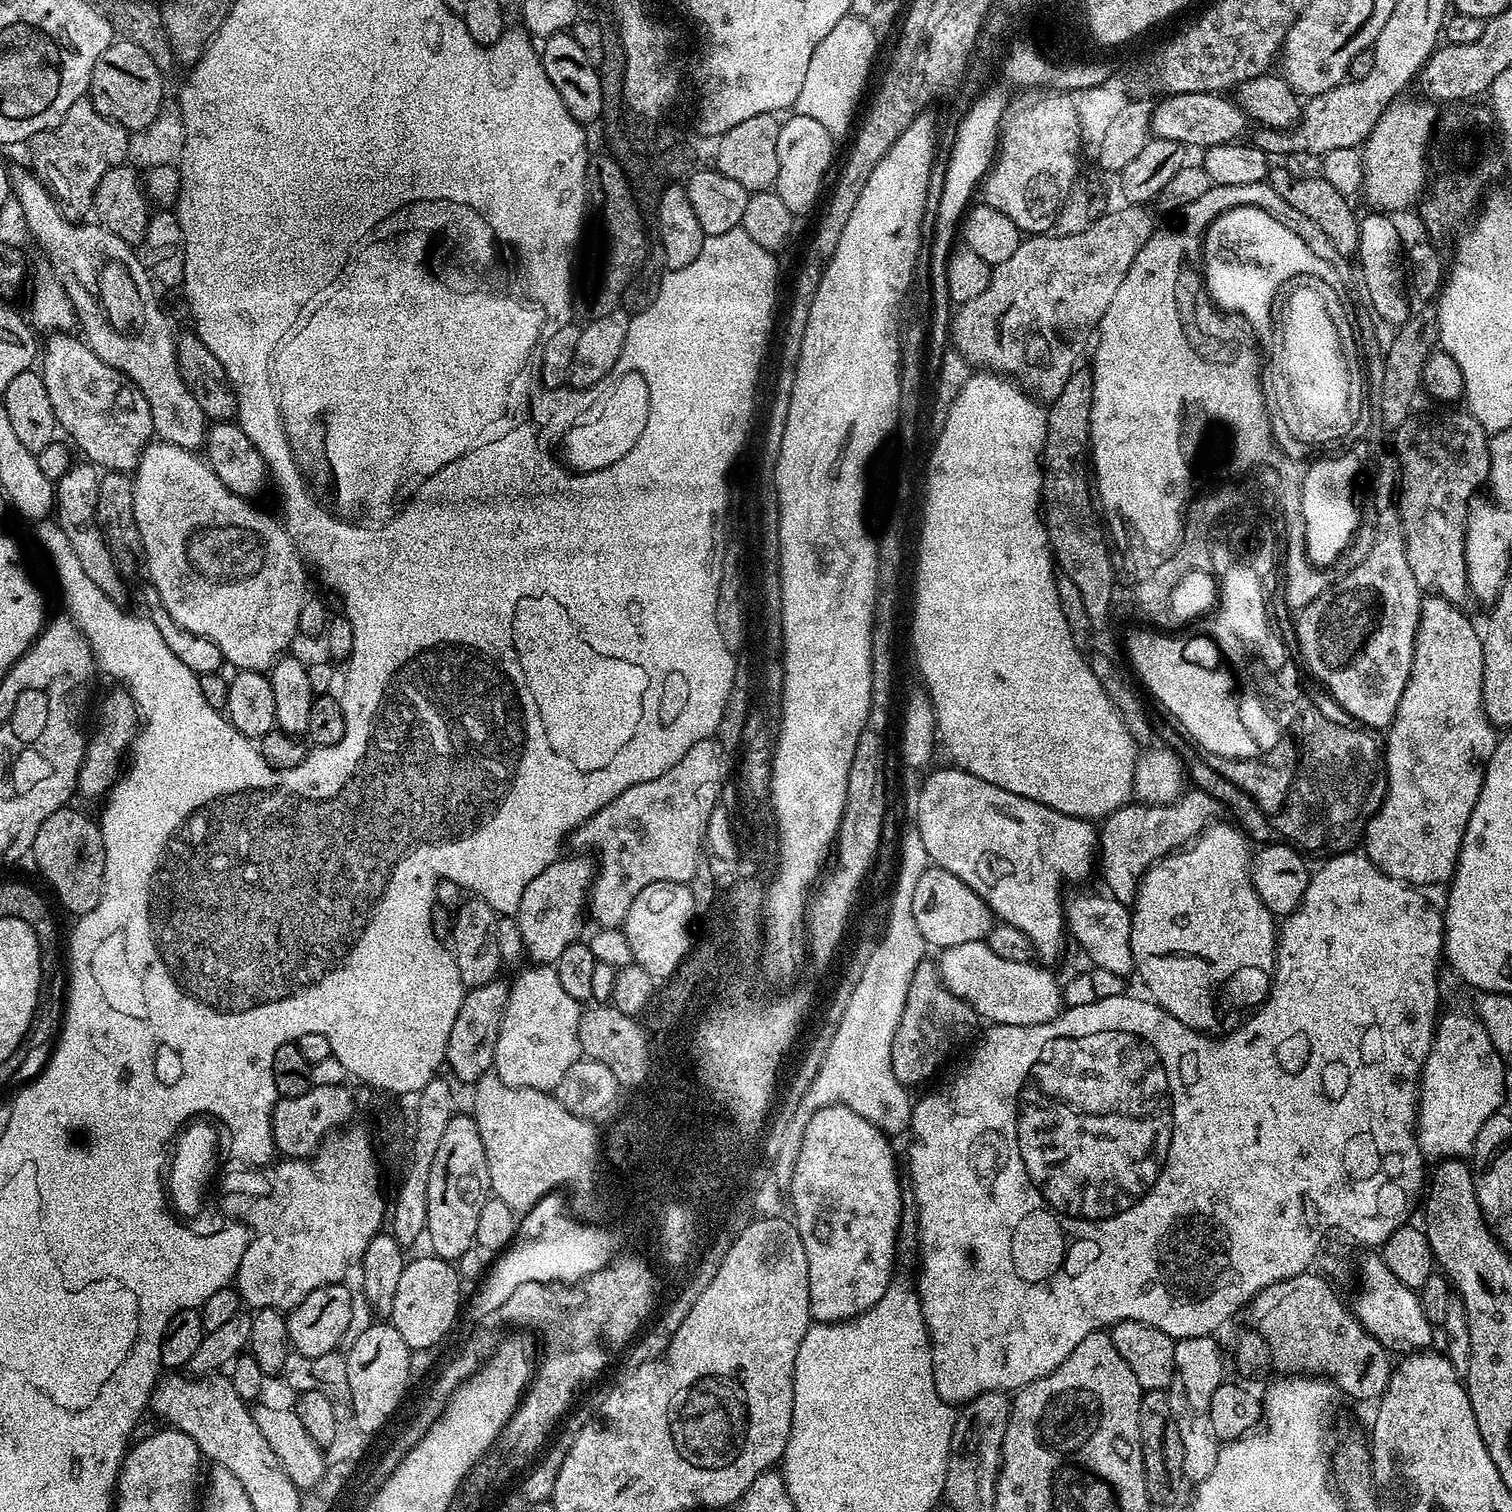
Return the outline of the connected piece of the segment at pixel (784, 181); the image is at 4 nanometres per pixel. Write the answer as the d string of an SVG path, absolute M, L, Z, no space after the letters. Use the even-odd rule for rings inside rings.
M789 115L789 120L785 119L780 126L778 134L778 178L774 189L786 202L786 206L793 214L808 212L816 204L816 199L820 196L820 187L824 184L824 175L828 172L828 167L832 164L832 144L834 138L819 122L814 122L814 118L805 116Z

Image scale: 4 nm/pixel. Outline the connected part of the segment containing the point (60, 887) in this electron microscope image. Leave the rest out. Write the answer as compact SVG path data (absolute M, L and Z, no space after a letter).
M72 807L60 808L50 814L46 822L42 822L42 827L38 829L32 843L30 856L31 859L36 859L45 882L56 891L56 896L64 903L65 910L73 912L73 917L79 918L94 910L104 893L106 850L99 823Z

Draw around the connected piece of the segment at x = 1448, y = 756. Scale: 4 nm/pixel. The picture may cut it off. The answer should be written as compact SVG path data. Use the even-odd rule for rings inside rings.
M1428 594L1420 602L1420 629L1416 632L1412 676L1402 690L1396 717L1386 729L1388 744L1383 749L1388 773L1388 792L1362 833L1363 855L1381 872L1413 886L1447 885L1456 872L1464 831L1478 802L1484 775L1496 749L1497 729L1488 721L1482 698L1484 642L1481 633L1446 598Z

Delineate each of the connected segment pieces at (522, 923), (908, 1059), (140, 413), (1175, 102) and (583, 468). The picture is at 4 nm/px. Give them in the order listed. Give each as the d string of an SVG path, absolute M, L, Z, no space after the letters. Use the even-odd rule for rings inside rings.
M564 854L546 866L542 874L538 874L538 878L534 878L534 882L522 890L514 919L524 943L524 952L532 959L529 961L533 965L555 965L558 954L581 939L580 923L584 916L580 913L580 907L589 903L593 879L593 861L591 864L584 856Z
M921 960L914 970L910 990L906 994L906 1006L892 1043L892 1069L898 1082L905 1086L930 1079L943 1066L952 1047L975 1034L978 1023L976 1011L941 984L937 965L933 961L931 964L930 960Z
M52 334L42 344L42 363L38 371L46 382L46 394L50 394L50 406L56 415L56 423L72 435L71 443L85 452L91 463L104 470L111 470L116 474L128 474L136 467L136 461L140 459L144 445L153 439L152 415L145 400L137 399L136 405L132 405L134 392L126 386L126 381L118 370L114 370L98 354L88 349L88 345L76 334Z
M1215 92L1165 95L1165 100L1153 107L1151 135L1158 140L1173 140L1181 146L1193 144L1194 147L1200 148L1199 150L1239 141L1240 131L1249 126L1250 120L1235 99L1228 97L1227 100L1226 97L1228 96Z
M631 372L626 378L626 390L618 390L614 400L608 404L606 412L602 418L596 420L596 424L588 424L574 432L568 442L568 458L580 466L580 473L594 472L594 466L599 466L602 470L602 464L608 465L608 462L614 464L620 461L622 457L630 452L634 442L641 437L646 428L646 420L649 418L650 392L646 385L644 376L637 372Z

